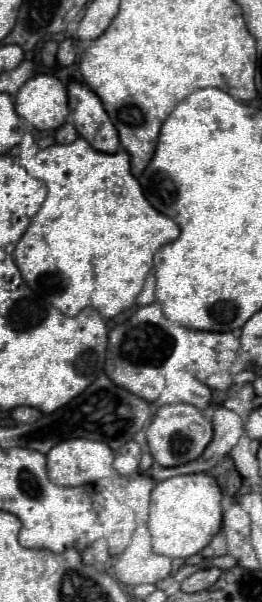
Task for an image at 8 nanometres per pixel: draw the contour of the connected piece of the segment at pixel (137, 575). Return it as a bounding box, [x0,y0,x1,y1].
[114,526,172,584]

